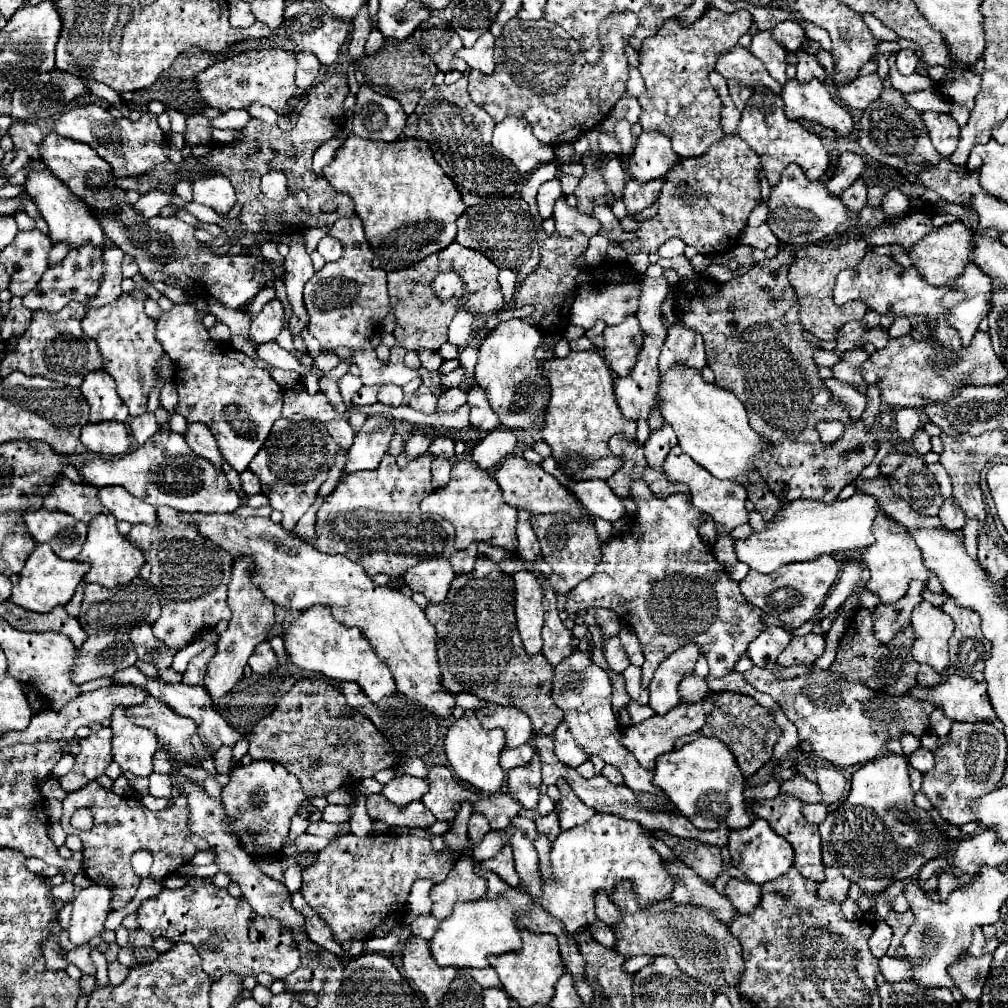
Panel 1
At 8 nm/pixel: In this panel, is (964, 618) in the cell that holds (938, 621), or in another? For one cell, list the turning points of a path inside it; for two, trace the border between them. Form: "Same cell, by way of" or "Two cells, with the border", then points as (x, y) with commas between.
Two cells, with the border (942, 608), (942, 611), (952, 617), (955, 623), (953, 635), (949, 640), (949, 656), (951, 664), (957, 669)

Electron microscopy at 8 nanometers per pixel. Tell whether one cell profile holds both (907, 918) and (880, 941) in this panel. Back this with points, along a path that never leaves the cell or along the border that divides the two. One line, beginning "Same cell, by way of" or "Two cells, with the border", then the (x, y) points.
Two cells, with the border (885, 921), (893, 929), (891, 947), (888, 949), (887, 954)

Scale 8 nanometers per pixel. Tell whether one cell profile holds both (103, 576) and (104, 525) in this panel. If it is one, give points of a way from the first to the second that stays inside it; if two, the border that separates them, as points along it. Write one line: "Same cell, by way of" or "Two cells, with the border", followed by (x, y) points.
Same cell, by way of (99, 551)

